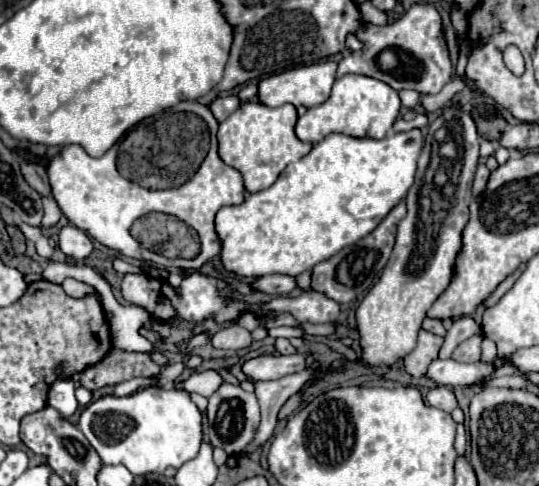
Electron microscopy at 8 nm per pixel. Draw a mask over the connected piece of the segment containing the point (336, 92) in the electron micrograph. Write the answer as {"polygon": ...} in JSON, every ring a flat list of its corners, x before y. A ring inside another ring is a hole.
{"polygon":[[344,75,336,79,330,97,316,107,310,107,296,123,296,135,300,141,318,143,330,133,344,133,350,137,374,137,382,139,392,129,398,113,400,113,400,97,398,91,366,75]]}

